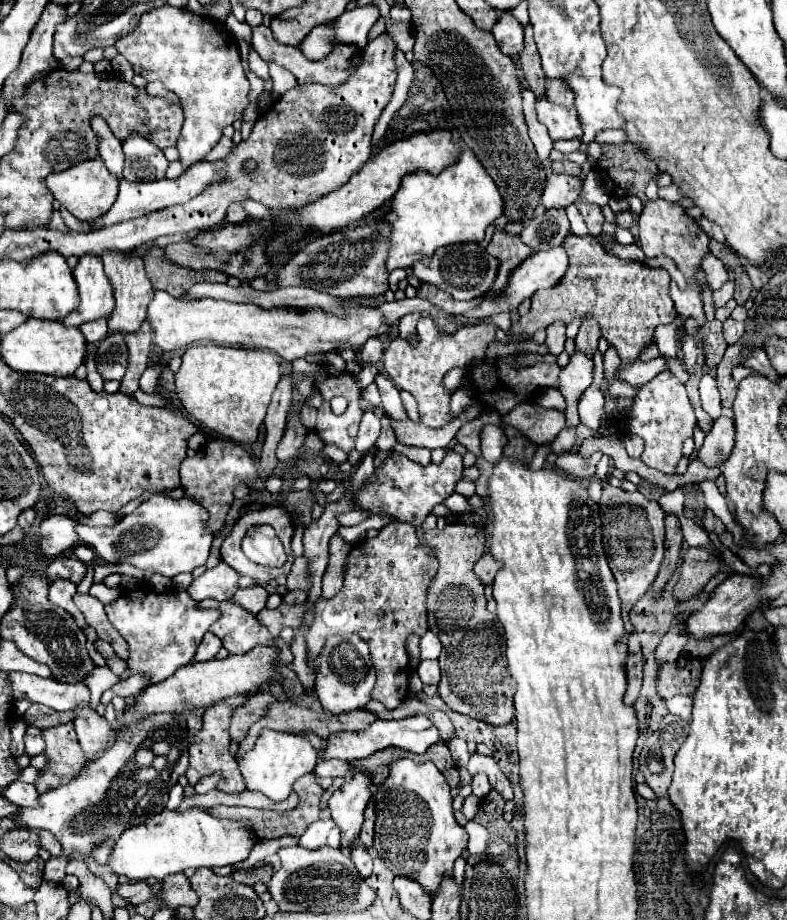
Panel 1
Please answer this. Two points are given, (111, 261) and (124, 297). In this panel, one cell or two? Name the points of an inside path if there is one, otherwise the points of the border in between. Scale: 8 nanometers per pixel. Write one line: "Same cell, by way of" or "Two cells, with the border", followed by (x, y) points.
Same cell, by way of (121, 267), (127, 288)

